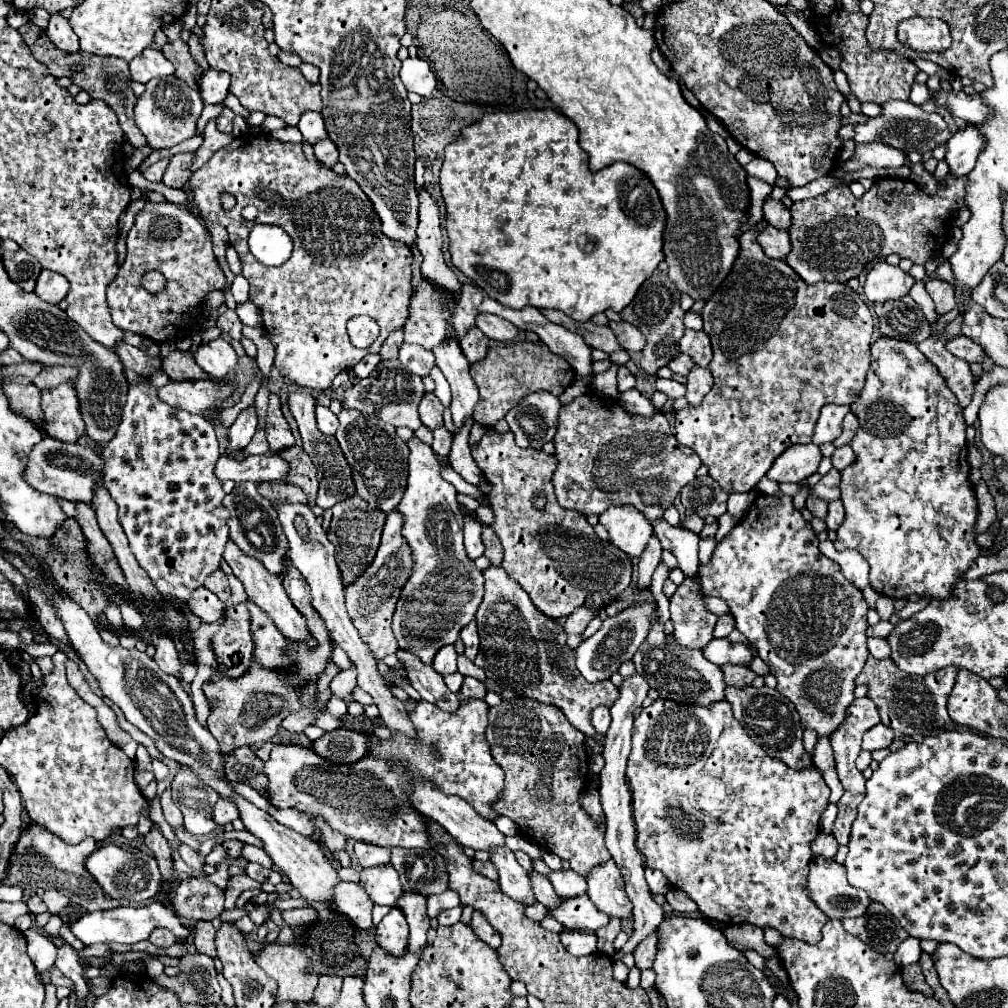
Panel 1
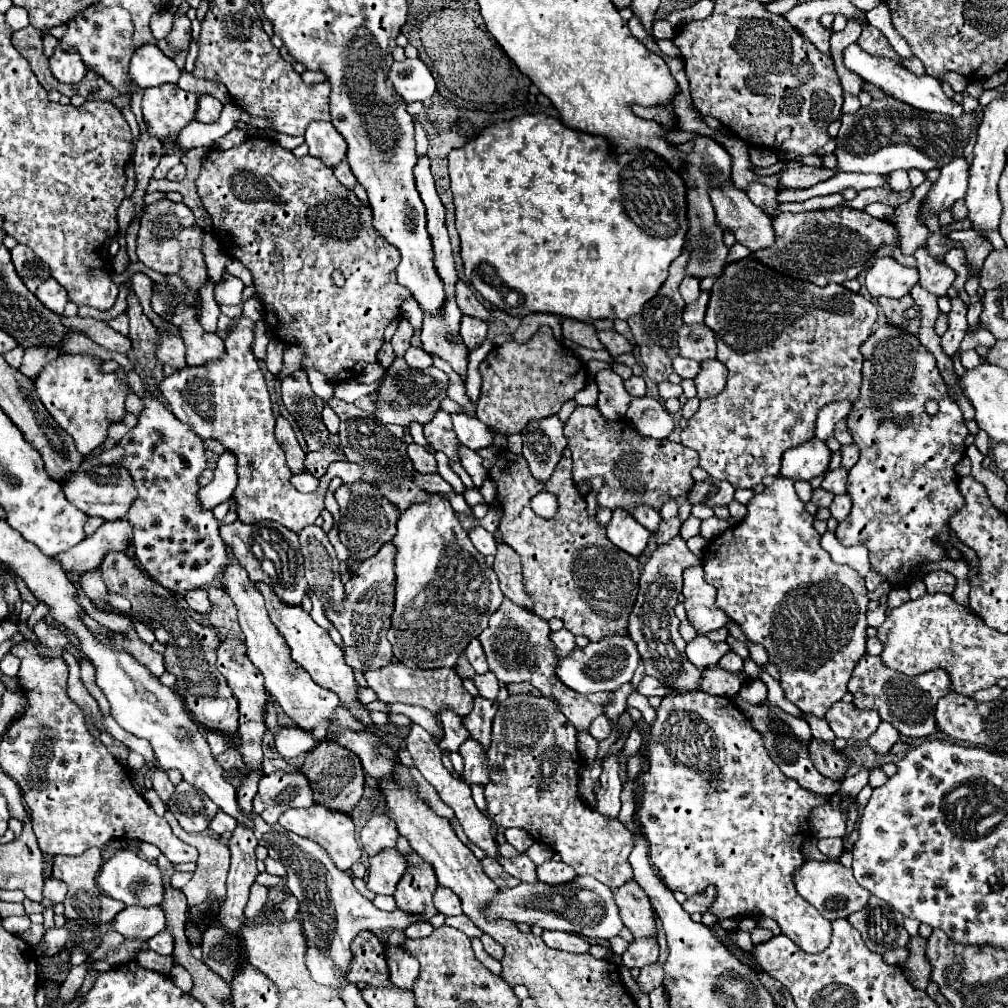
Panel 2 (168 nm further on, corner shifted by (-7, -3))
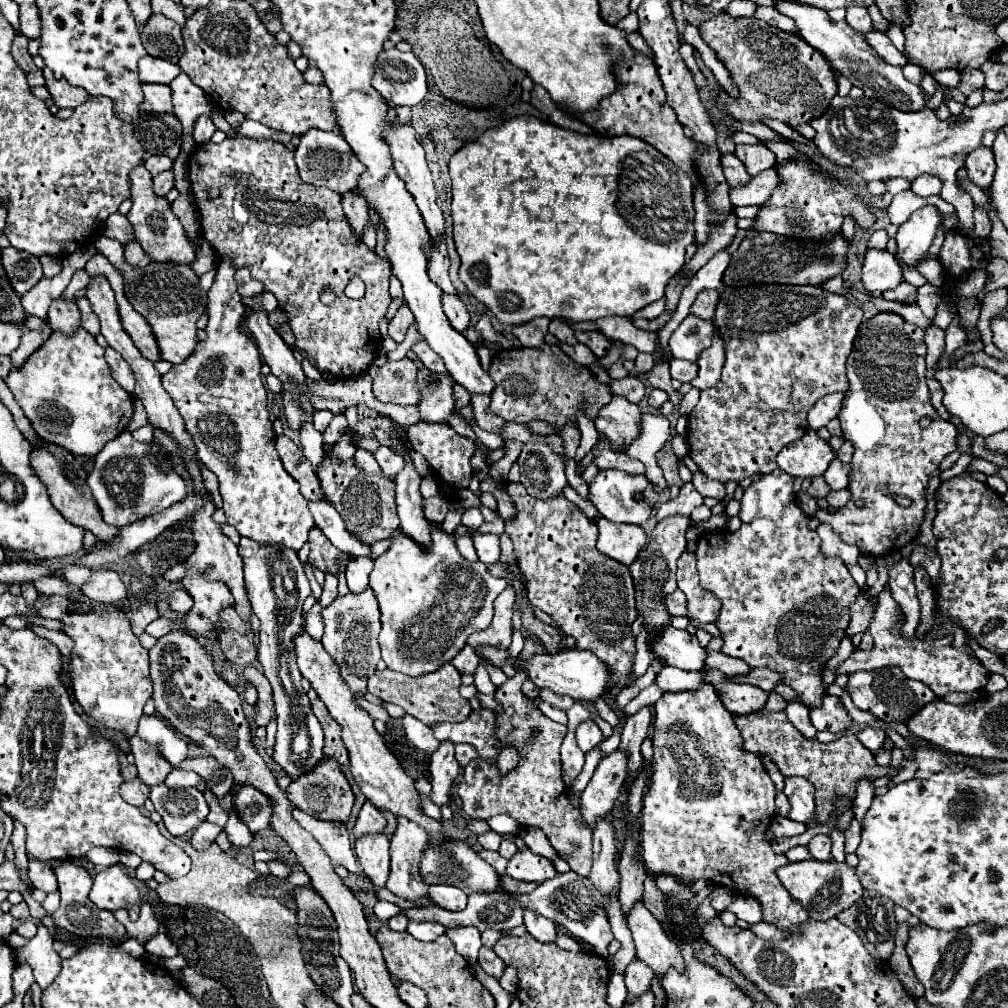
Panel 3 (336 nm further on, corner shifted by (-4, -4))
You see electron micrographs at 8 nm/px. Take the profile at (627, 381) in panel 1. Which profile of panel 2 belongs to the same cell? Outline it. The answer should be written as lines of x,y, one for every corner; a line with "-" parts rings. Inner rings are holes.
631,376
625,380
625,390
631,396
643,396
645,394
645,380
641,376

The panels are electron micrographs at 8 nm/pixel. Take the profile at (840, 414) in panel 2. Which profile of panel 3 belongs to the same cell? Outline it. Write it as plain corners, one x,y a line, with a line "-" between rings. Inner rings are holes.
830,393
830,395
818,399
816,405
808,413
810,429
818,431
820,427
826,427
840,413
842,399
844,399
844,393

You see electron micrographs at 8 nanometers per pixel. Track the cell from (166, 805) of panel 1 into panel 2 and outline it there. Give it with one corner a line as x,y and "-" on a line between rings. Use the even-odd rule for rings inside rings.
157,768
157,770
153,772
153,788
157,790
159,798
161,798
165,804
169,804
169,798
171,798
171,794
173,794
175,786
167,780
167,776
165,776
165,772
163,772
161,768

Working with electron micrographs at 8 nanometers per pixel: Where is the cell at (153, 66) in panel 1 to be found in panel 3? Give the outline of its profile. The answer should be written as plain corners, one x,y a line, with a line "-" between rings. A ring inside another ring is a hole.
142,57
138,63
138,73
142,83
164,83
168,85
174,77
180,75
180,67
156,57

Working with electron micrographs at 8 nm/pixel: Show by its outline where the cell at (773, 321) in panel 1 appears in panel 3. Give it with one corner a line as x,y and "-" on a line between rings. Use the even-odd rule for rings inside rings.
750,285
740,289
722,289
716,307
714,325
726,343
726,363
718,385
700,393
700,401
688,415
686,441
690,457
710,479
742,481
752,475
764,475
776,469
776,455
788,443
808,431
806,415
814,403
828,395
848,391
846,359
852,351
862,309
844,295
826,293
810,285

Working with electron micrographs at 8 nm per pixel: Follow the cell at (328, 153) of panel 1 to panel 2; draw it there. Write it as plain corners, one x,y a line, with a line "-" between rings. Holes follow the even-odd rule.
347,160
339,162
339,166
333,166
333,174
335,174
335,178
337,178
343,186
347,186
349,190
353,188
353,184
355,184
355,176
351,174
351,168
349,168

